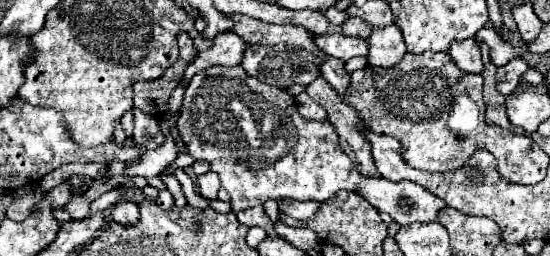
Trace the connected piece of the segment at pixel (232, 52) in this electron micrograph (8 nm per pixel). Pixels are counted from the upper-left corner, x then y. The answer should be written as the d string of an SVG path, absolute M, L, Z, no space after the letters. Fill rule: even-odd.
M223 31L213 39L213 45L209 49L197 53L193 63L187 65L183 79L189 83L195 73L199 73L201 69L213 67L213 65L223 65L223 67L239 65L245 49L247 49L247 45L243 45L243 41L239 41L239 37L235 37L235 33Z

